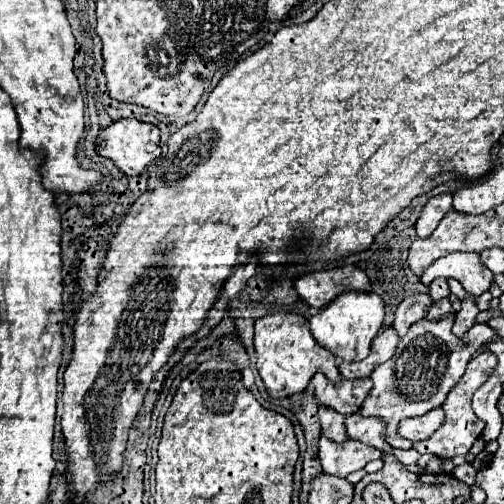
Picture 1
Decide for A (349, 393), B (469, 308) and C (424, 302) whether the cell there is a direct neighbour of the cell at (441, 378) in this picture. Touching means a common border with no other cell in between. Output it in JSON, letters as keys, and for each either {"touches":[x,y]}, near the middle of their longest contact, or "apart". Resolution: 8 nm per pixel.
{"A":{"touches":[368,394]},"B":{"touches":[453,331]},"C":{"touches":[412,324]}}

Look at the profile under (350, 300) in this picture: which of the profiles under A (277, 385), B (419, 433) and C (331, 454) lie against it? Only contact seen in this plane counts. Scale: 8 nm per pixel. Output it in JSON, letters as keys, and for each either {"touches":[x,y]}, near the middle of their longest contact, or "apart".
{"A":{"touches":[318,344]},"B":"apart","C":"apart"}

